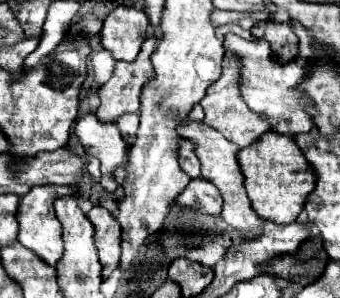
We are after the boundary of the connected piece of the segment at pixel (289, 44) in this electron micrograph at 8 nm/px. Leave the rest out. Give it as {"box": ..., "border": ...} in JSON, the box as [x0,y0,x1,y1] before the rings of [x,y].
{"box":[253,22,297,64],"border":[[[261,22],[253,28],[255,38],[263,38],[269,42],[273,60],[279,64],[291,62],[297,56],[297,36],[291,28],[291,24],[279,24],[279,22]]]}

